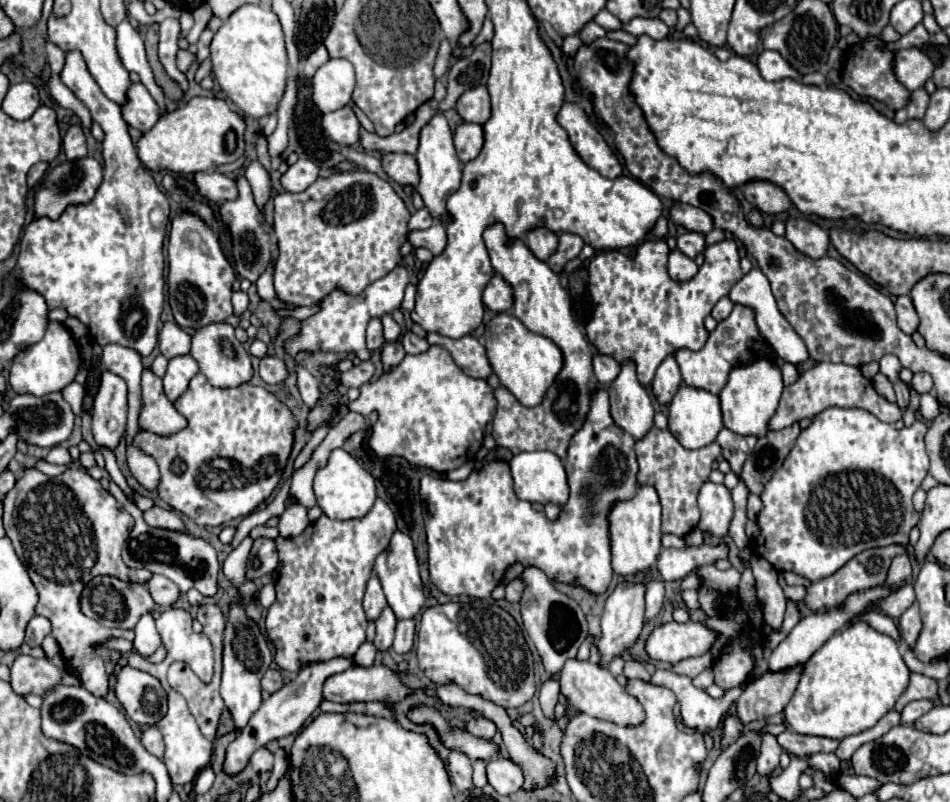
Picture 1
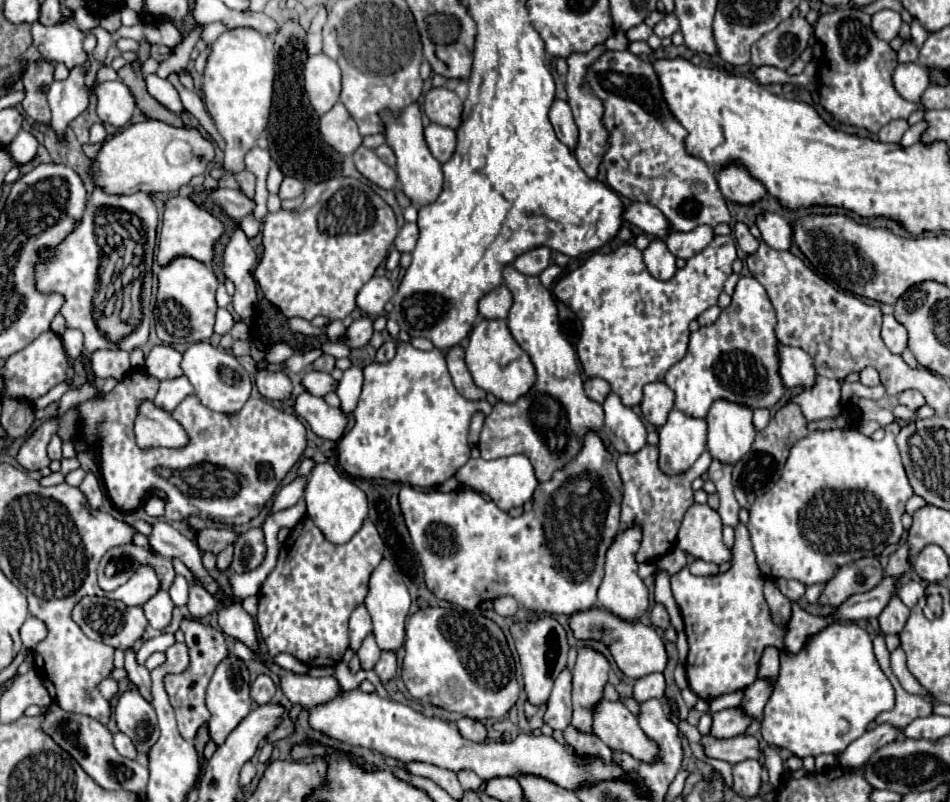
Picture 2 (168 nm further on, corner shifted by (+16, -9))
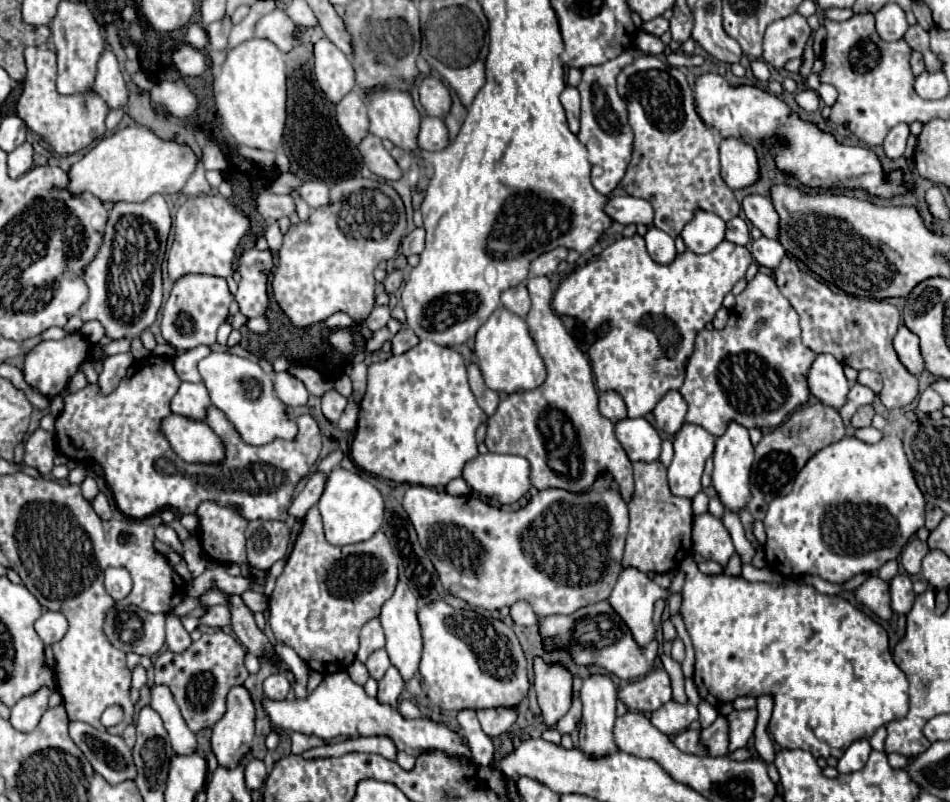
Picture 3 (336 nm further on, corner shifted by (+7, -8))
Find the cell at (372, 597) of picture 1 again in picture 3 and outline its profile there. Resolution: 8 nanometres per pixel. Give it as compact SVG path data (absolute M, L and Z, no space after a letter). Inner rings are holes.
M371 619L371 621L367 621L363 625L359 641L361 641L361 645L359 645L359 651L357 651L357 659L361 663L365 663L367 657L373 651L377 651L377 649L381 649L385 645L385 635L383 635L383 627L381 627L379 619Z

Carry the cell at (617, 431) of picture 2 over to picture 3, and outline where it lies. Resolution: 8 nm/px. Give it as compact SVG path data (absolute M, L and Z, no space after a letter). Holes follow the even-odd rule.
M619 419L615 423L615 435L623 445L631 461L657 461L661 453L661 437L649 421L639 419Z

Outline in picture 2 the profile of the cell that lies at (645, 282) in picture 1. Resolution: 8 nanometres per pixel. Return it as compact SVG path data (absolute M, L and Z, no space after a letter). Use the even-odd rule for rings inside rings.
M714 236L714 240L708 244L708 248L704 248L700 254L692 256L690 260L686 260L686 266L684 266L684 268L678 268L676 274L674 274L670 280L662 282L662 280L656 280L656 278L646 270L646 264L644 264L644 260L642 260L642 252L640 252L634 244L622 244L622 246L618 246L614 252L610 252L610 254L602 254L602 252L590 254L590 258L588 258L582 266L578 266L576 270L572 270L572 272L568 272L566 276L562 276L562 278L556 282L556 288L552 290L552 292L556 294L556 298L558 298L560 302L564 302L564 304L580 318L580 322L582 322L582 338L580 338L580 342L578 342L578 346L576 346L576 352L578 352L578 358L580 358L580 364L584 374L586 374L588 378L604 378L604 380L612 386L612 392L620 396L620 400L624 402L624 406L632 408L632 406L640 404L640 402L642 402L642 388L644 388L648 382L662 382L662 380L664 380L664 374L670 370L670 366L676 364L680 358L684 358L686 348L688 348L688 338L690 338L688 324L690 324L692 320L696 320L704 310L708 310L710 306L714 306L714 304L718 302L718 296L720 296L720 292L722 292L722 288L724 288L724 282L726 282L726 278L732 274L732 268L730 268L730 266L732 266L734 260L736 260L736 242L734 242L734 238L732 238L732 236Z

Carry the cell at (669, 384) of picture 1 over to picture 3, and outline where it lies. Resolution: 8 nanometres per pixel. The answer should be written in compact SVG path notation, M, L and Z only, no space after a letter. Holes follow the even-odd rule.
M667 391L653 409L657 429L665 431L667 435L675 435L677 429L681 429L685 413L687 413L687 403L679 391Z

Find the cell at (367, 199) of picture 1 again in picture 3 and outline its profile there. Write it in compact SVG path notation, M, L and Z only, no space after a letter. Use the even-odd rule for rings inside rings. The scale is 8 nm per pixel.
M351 177L339 185L333 185L331 203L319 209L313 209L307 221L289 225L283 235L283 247L279 249L279 263L273 271L271 291L279 307L291 319L295 327L307 327L319 321L325 321L329 315L343 311L353 321L365 321L371 309L375 307L375 277L373 271L381 261L395 257L399 243L407 231L403 201L393 187L373 179Z

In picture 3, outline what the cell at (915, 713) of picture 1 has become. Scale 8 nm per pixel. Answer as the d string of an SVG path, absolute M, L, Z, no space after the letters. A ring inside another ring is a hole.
M859 739L859 741L851 743L849 749L843 753L843 757L839 759L839 773L859 771L865 765L865 761L869 759L869 751L871 751L871 745L867 739Z

